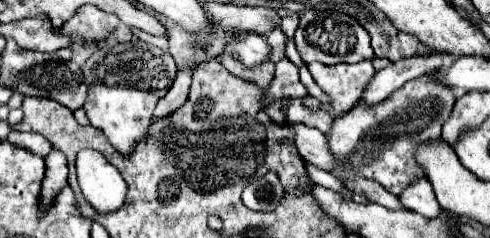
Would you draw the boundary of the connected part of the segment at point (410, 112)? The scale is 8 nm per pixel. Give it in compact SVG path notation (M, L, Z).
M425 74L407 82L379 104L369 106L363 102L337 116L331 134L327 136L331 152L339 162L337 178L361 174L399 196L413 180L425 178L425 170L417 162L415 150L419 144L439 140L441 126L449 118L455 102L453 88L441 84L431 74Z

